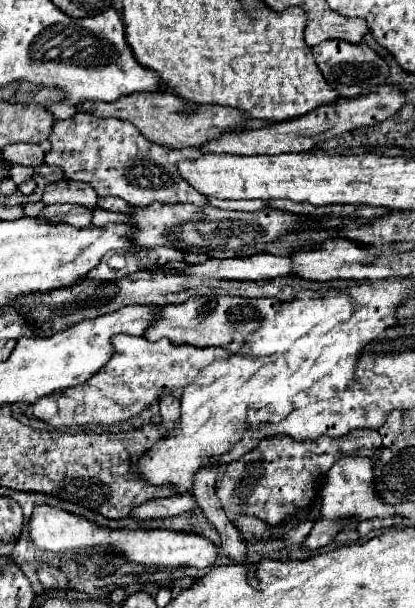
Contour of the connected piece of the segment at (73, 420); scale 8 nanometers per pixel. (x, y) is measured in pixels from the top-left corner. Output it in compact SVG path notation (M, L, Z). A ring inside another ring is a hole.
M117 335L111 339L111 345L111 359L93 377L89 377L85 383L77 387L69 387L65 391L55 391L51 395L41 397L23 413L33 415L53 427L121 423L133 415L139 415L143 409L159 401L163 391L187 387L191 379L197 375L197 369L205 363L211 363L213 359L209 355L209 349L197 349L185 343L177 345L169 339L147 341L145 337Z

